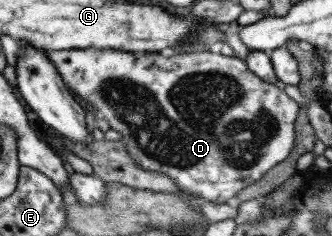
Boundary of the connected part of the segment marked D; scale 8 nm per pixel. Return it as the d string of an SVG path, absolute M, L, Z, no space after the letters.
M66 49L61 51L51 50L49 59L53 61L65 85L69 86L74 95L85 101L87 107L97 113L109 123L110 129L121 134L122 143L126 144L127 152L134 157L136 165L146 171L157 171L175 180L181 192L197 195L203 200L227 204L234 202L234 196L245 187L262 179L273 167L283 164L291 155L296 146L296 122L299 115L299 104L285 94L285 90L275 84L265 82L259 76L249 71L247 64L237 57L225 56L211 51L193 51L193 53L180 53L174 55L159 52L131 52L115 51L115 49Z

